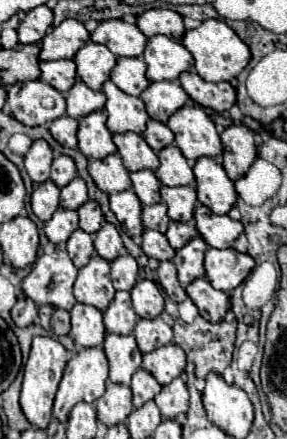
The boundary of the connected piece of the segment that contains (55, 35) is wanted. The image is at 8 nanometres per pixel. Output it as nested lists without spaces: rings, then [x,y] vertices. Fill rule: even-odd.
[[[62,21],[58,27],[50,29],[50,33],[42,39],[40,59],[72,59],[78,49],[82,49],[90,41],[90,33],[82,21]]]

